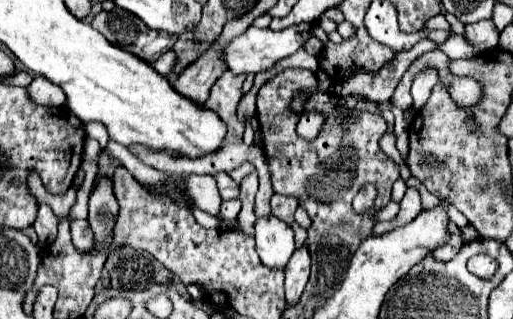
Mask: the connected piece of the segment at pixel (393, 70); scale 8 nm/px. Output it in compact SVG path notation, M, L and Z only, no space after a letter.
M419 41L409 51L399 51L391 63L387 63L377 75L369 73L357 73L355 77L347 81L337 81L333 85L333 91L337 95L351 95L351 93L363 93L371 101L389 101L397 83L401 81L403 73L409 69L409 65L423 53L437 49L437 43L433 41Z

